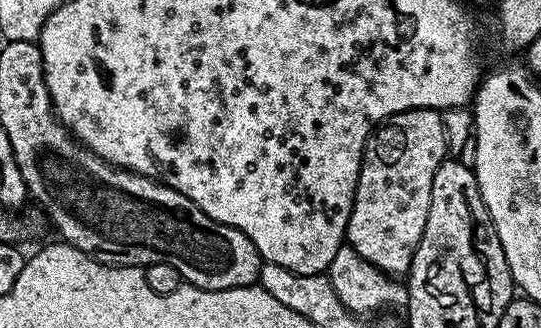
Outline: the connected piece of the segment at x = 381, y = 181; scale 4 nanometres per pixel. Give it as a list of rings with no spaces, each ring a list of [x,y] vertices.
[[[412,108],[406,112],[400,112],[394,116],[390,116],[380,126],[373,129],[373,134],[365,143],[365,157],[361,159],[361,169],[359,170],[359,182],[355,186],[355,202],[351,206],[351,218],[347,222],[347,230],[345,231],[345,239],[348,247],[355,250],[355,254],[359,254],[359,258],[363,258],[367,262],[371,262],[371,266],[375,266],[380,272],[387,272],[394,278],[401,278],[408,273],[415,250],[421,241],[423,234],[423,226],[427,226],[427,210],[431,206],[431,182],[435,182],[435,170],[439,170],[439,166],[447,159],[447,137],[445,134],[445,118],[438,109],[435,108]]]

